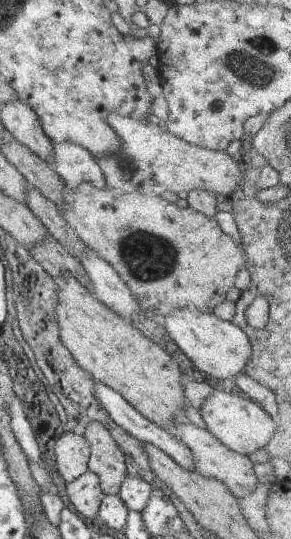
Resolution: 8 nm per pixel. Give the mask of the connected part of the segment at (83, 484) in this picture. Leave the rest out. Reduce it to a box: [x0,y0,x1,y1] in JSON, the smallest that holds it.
[67,471,104,518]

